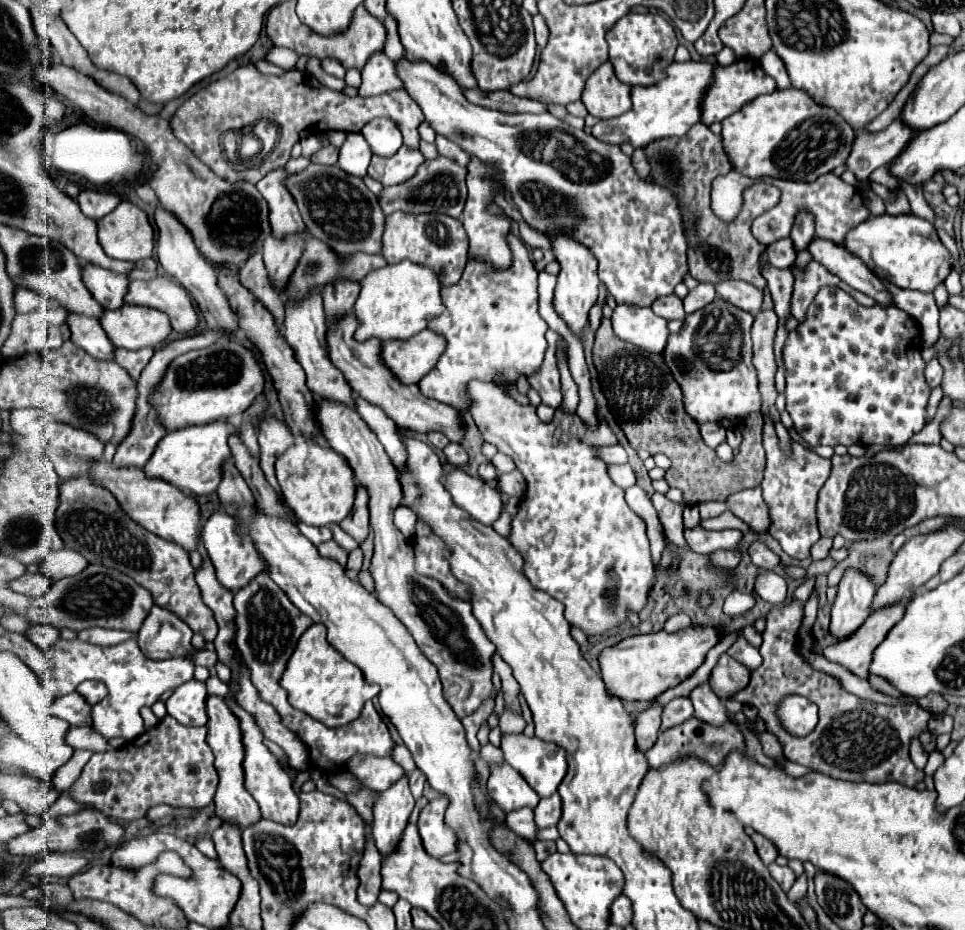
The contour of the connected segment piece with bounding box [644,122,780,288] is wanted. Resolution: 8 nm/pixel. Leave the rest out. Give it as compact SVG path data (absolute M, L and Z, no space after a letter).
M698 122L696 126L692 126L692 130L688 130L684 138L664 138L652 142L648 148L644 148L644 152L652 166L654 182L674 190L674 194L682 202L684 226L690 246L688 250L690 276L694 276L698 282L708 282L708 284L724 280L744 280L758 288L766 288L766 280L758 270L760 254L764 254L766 246L762 246L752 236L750 224L756 216L778 204L780 190L772 184L760 184L760 196L752 196L752 210L744 210L744 218L734 218L728 224L710 212L710 180L714 180L720 174L728 174L732 170L728 154L724 154L722 136L712 134L708 126Z

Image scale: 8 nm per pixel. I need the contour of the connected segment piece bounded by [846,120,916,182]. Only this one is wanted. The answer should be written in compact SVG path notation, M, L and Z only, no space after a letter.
M898 120L878 134L872 134L868 130L856 130L854 148L846 162L848 170L856 174L858 182L868 182L868 176L876 168L892 162L892 158L896 158L896 154L900 154L900 150L908 146L914 134L916 130L908 130L908 126Z

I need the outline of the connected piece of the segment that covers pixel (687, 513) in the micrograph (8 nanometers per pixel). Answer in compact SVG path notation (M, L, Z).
M686 506L684 508L684 528L694 528L700 524L700 514L698 514L698 506Z

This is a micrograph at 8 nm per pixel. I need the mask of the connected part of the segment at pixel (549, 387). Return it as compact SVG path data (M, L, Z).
M548 330L545 337L548 340L548 350L542 368L536 374L530 374L528 382L542 396L544 404L558 408L562 404L562 392L560 392L560 372L556 366L556 342L559 342L561 336L553 330Z

